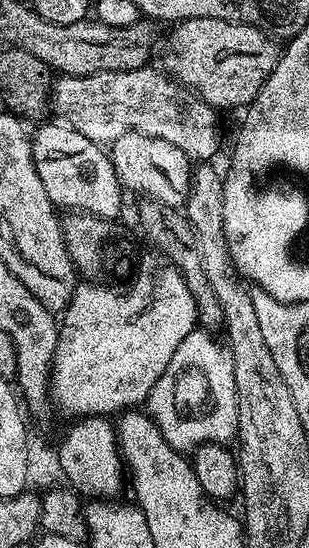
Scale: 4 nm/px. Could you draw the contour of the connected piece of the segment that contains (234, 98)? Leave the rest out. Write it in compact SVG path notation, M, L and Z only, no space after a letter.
M199 17L198 19L183 19L170 31L173 32L170 33L169 40L165 43L165 52L161 55L162 64L160 63L160 66L166 75L176 79L182 87L189 88L194 95L214 109L222 109L221 107L248 108L277 64L279 47L276 45L278 46L278 44L258 27L252 27L246 23L232 23L222 19Z

